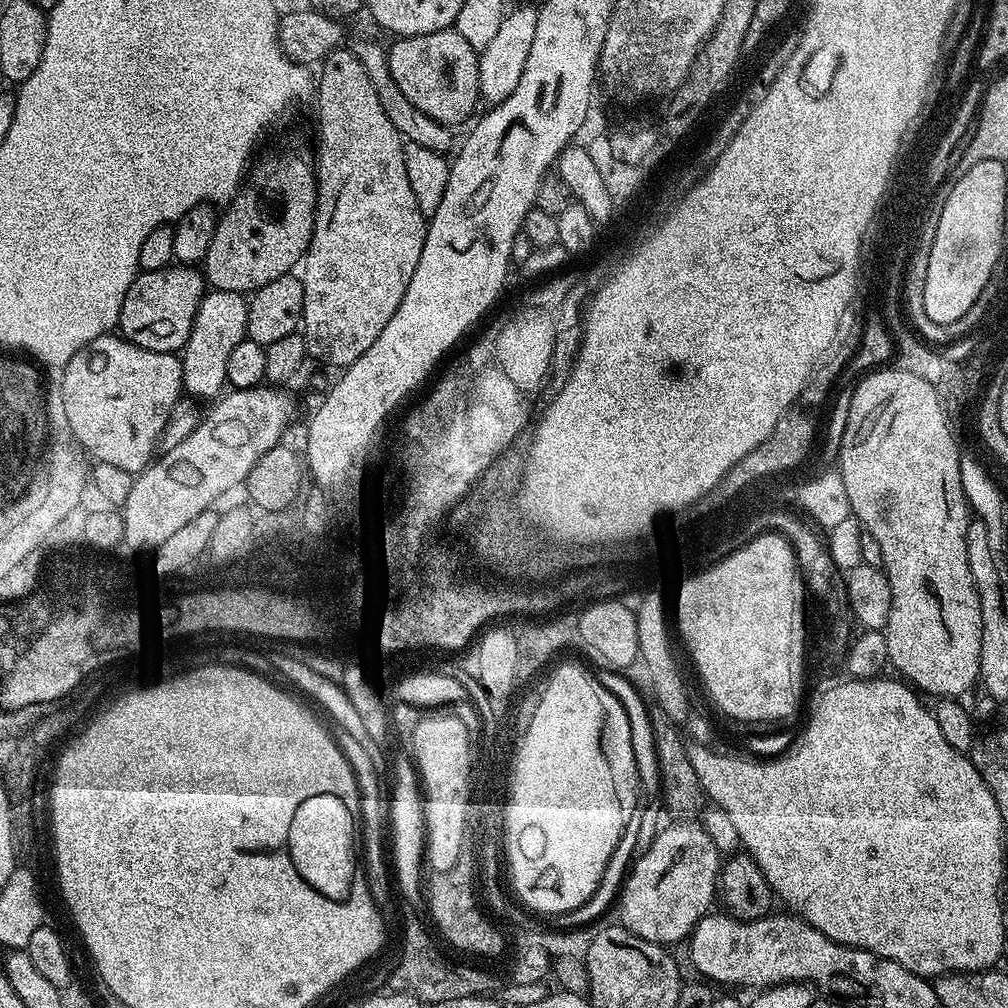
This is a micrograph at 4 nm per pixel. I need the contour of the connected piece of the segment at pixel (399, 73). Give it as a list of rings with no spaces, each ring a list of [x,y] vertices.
[[[455,27],[406,36],[395,43],[387,49],[390,74],[398,90],[402,90],[422,114],[430,114],[441,126],[457,126],[475,110],[476,103],[481,103],[477,49],[472,48]]]

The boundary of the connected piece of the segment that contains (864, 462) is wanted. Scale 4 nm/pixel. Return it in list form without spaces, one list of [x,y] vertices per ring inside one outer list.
[[[884,366],[872,370],[863,377],[860,385],[853,387],[853,398],[849,414],[842,420],[844,437],[840,440],[840,465],[838,471],[842,482],[846,482],[846,498],[850,498],[851,515],[860,521],[861,529],[878,541],[882,550],[883,570],[888,575],[892,605],[887,628],[883,629],[888,647],[888,659],[891,667],[896,667],[901,677],[909,685],[915,686],[921,693],[929,692],[932,698],[960,698],[980,679],[980,655],[982,654],[982,606],[976,592],[976,583],[970,574],[970,562],[966,558],[966,530],[970,523],[970,507],[964,496],[962,478],[959,474],[962,448],[957,437],[952,437],[953,429],[941,419],[940,407],[937,407],[936,396],[929,391],[930,382],[915,377],[897,366]]]

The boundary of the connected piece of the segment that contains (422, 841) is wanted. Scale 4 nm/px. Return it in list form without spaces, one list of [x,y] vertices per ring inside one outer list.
[[[400,754],[392,766],[392,782],[394,790],[392,800],[388,802],[388,822],[392,824],[392,842],[394,844],[394,864],[396,878],[401,890],[408,895],[410,903],[416,903],[422,894],[422,878],[420,872],[424,870],[424,855],[426,852],[426,825],[424,822],[423,799],[418,781],[418,774],[411,757]]]

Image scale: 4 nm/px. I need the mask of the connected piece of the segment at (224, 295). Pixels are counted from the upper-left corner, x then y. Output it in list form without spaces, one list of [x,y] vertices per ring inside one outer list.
[[[205,291],[190,330],[190,338],[184,343],[180,356],[184,392],[189,397],[211,401],[225,391],[226,358],[230,358],[230,350],[234,350],[234,346],[247,337],[248,303],[239,292]]]

